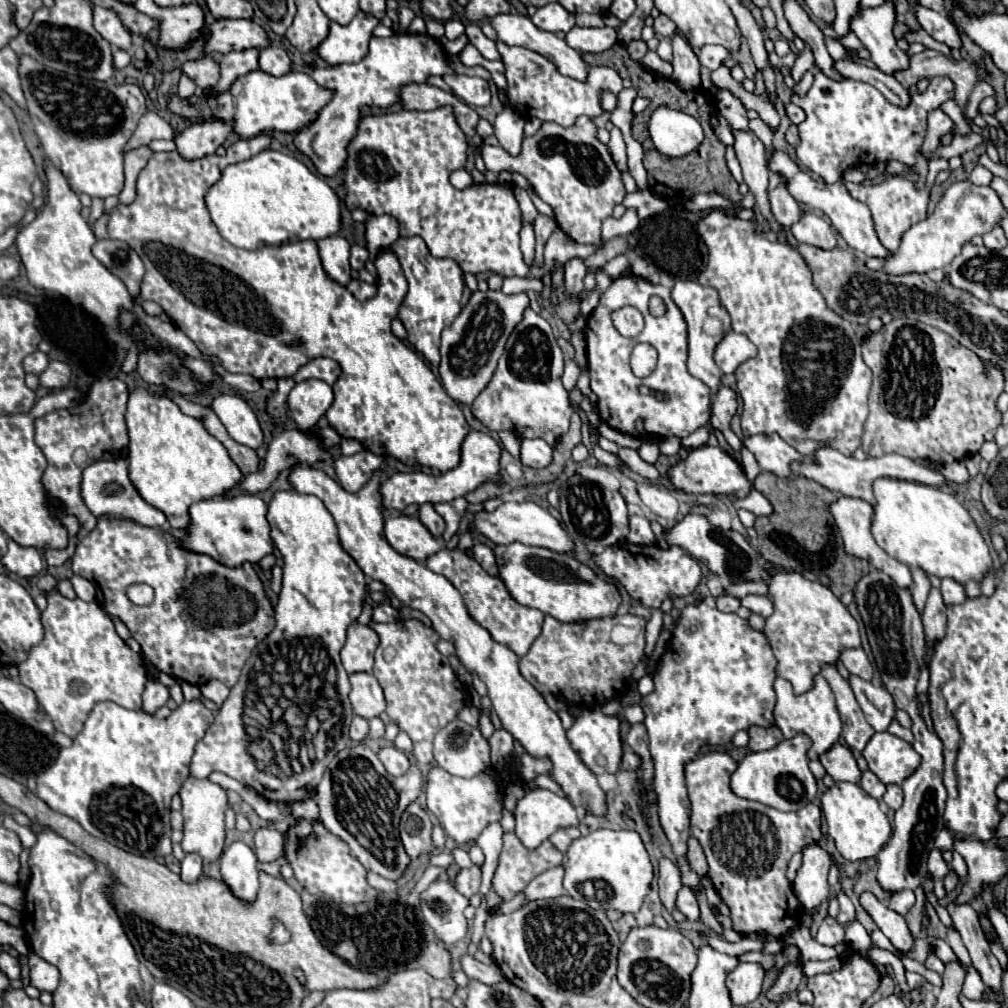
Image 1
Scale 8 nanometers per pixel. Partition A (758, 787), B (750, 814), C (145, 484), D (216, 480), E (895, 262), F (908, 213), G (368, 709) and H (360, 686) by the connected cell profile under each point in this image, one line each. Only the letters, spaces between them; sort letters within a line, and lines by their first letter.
A
B
C D
E
F
G H

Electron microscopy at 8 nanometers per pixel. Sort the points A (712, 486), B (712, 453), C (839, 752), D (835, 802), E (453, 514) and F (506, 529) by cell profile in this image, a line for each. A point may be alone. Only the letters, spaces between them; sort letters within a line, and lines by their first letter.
A B
C
D
E
F

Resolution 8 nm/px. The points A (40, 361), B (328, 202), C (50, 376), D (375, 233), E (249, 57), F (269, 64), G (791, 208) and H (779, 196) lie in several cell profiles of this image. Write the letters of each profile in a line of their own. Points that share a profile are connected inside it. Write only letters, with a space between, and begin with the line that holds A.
A
B
C
D
E
F
G H

